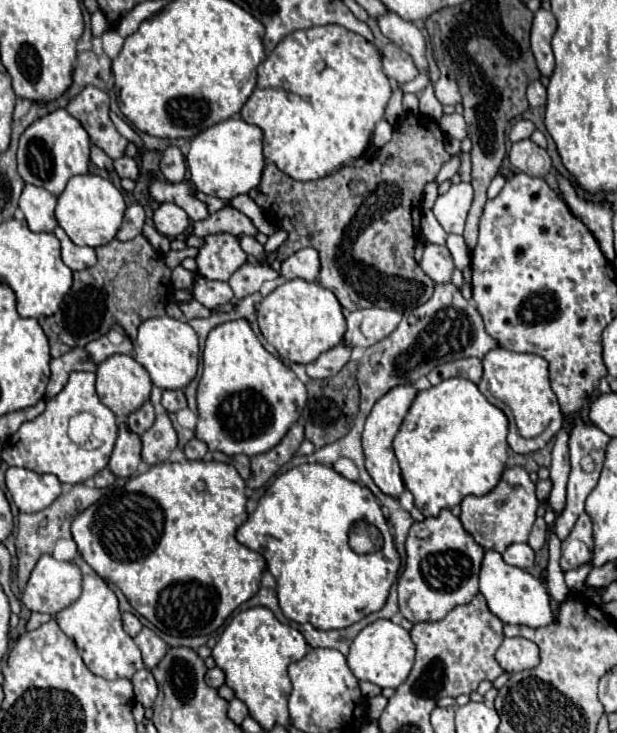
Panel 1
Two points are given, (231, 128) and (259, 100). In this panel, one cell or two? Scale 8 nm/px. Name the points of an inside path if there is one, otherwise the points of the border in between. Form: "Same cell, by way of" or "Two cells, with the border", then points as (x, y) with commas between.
Two cells, with the border (240, 117), (244, 121), (246, 121), (246, 123), (257, 125), (258, 127), (260, 127), (260, 129), (262, 129), (263, 154), (266, 162)

